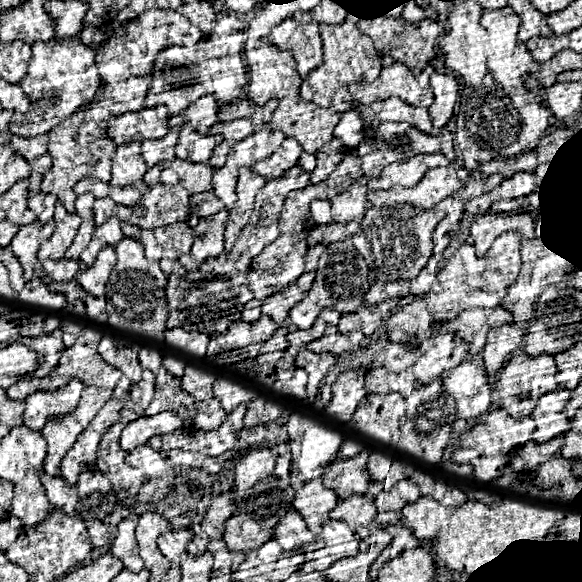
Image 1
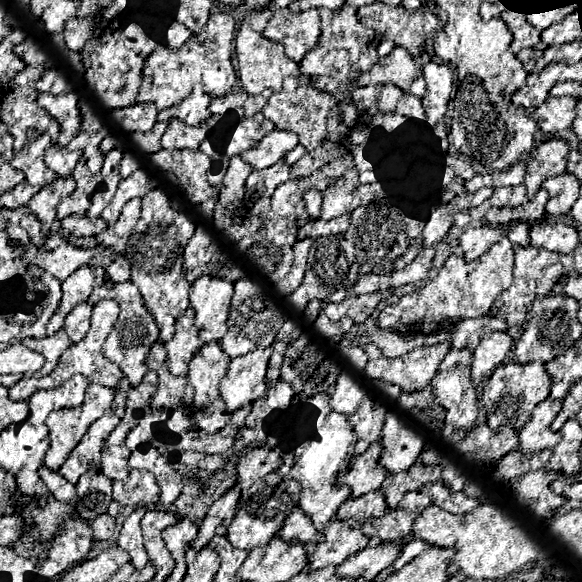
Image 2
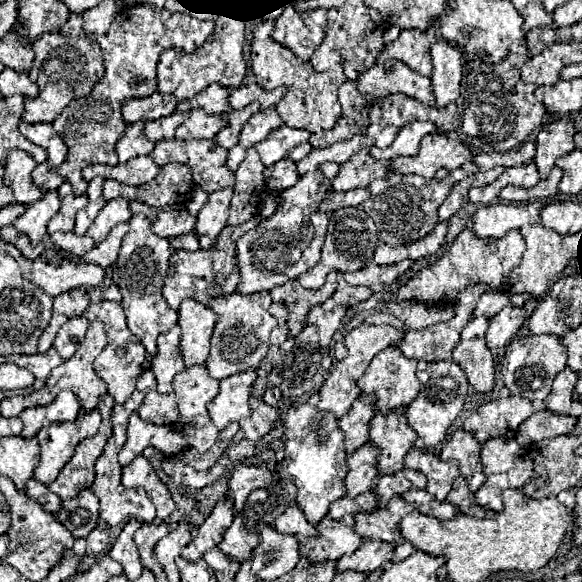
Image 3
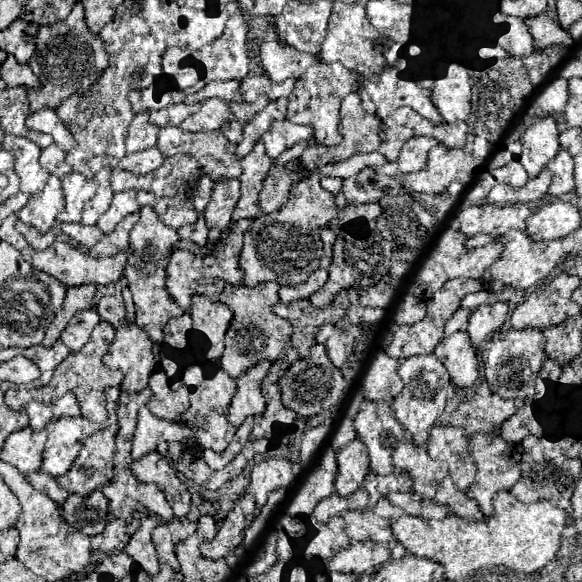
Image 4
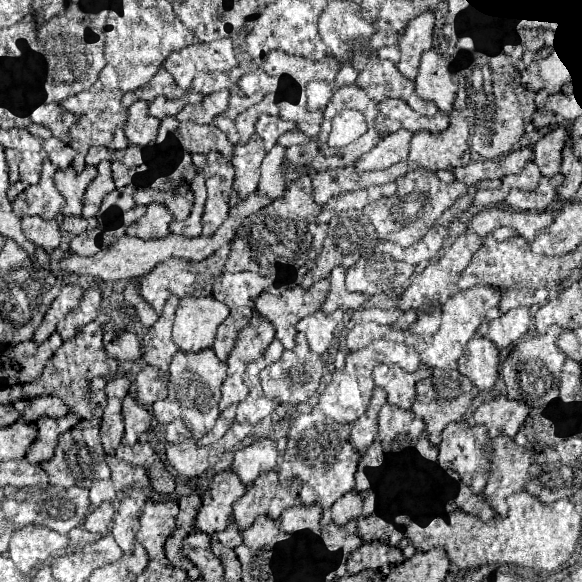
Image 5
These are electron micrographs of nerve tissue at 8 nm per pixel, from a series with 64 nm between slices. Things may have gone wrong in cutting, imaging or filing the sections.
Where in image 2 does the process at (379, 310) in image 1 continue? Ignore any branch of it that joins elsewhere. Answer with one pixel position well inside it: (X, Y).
(360, 307)

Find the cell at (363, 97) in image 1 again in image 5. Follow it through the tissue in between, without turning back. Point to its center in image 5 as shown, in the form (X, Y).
(417, 38)

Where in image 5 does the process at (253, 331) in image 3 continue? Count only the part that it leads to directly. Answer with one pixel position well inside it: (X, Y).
(235, 289)

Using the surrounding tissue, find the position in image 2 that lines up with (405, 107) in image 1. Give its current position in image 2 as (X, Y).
(401, 96)

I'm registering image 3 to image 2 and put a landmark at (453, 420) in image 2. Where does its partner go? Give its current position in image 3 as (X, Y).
(473, 392)

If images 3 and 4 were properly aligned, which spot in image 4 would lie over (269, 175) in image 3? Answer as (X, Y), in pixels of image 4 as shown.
(277, 169)

